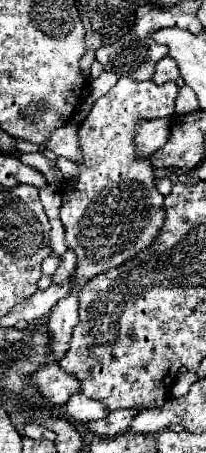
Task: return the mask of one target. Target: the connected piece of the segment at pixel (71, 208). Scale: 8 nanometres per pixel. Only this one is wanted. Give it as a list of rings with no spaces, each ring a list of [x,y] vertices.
[[[121,77],[117,85],[95,101],[91,113],[79,127],[79,143],[83,149],[83,165],[79,177],[63,189],[61,221],[65,225],[67,247],[77,253],[77,269],[73,273],[73,293],[61,299],[49,321],[51,355],[61,361],[69,351],[71,331],[77,325],[77,295],[83,285],[111,267],[119,267],[139,251],[147,249],[163,225],[163,195],[155,189],[155,177],[149,157],[137,159],[133,135],[143,119],[161,119],[175,113],[175,99],[179,87],[175,83],[155,85],[153,81],[135,81]]]

